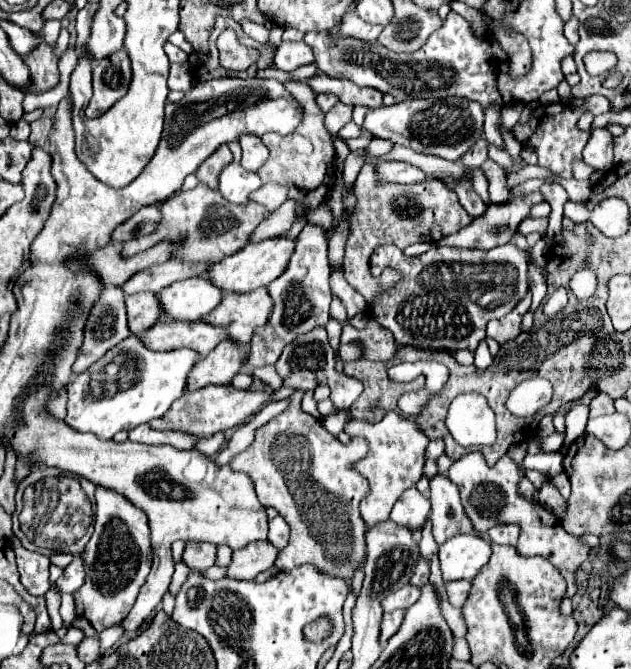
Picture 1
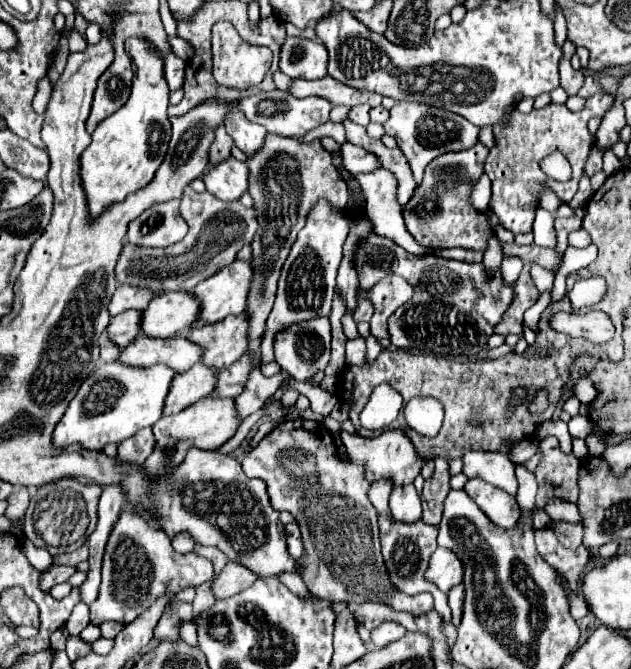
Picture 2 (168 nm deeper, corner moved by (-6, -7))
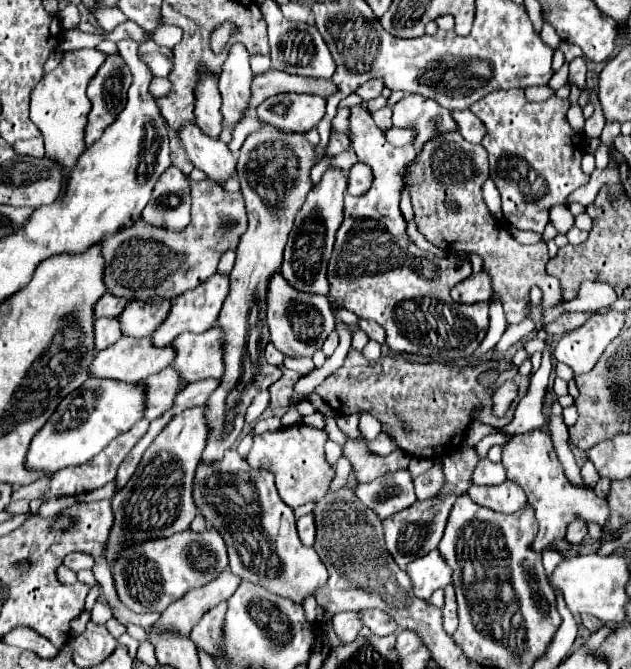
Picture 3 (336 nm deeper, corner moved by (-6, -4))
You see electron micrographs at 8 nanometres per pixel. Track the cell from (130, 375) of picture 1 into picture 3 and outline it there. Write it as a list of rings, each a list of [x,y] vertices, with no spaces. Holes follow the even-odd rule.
[[[91,377],[63,399],[49,421],[37,431],[27,451],[27,469],[51,475],[63,467],[87,463],[141,417],[143,387],[123,385],[121,381],[95,381],[95,377]]]

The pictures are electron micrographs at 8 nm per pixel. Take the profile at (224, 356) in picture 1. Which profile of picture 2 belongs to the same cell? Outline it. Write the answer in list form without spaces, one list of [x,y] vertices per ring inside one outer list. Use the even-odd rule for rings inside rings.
[[[195,364],[187,372],[175,376],[171,384],[171,392],[167,396],[165,414],[177,414],[187,406],[195,404],[197,400],[211,394],[217,386],[219,372],[205,364]]]

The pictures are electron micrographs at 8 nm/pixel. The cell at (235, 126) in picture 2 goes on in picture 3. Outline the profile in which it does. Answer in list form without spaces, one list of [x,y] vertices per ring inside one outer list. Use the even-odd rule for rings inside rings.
[[[235,43],[229,49],[229,57],[223,63],[223,71],[219,77],[219,91],[223,97],[223,125],[233,127],[243,117],[243,109],[247,107],[249,85],[253,71],[249,67],[249,53],[245,45]]]

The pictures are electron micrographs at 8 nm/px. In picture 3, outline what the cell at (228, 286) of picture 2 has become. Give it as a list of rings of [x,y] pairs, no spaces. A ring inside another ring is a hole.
[[[215,273],[203,285],[199,285],[193,291],[187,291],[187,293],[179,295],[177,299],[173,299],[171,311],[169,311],[167,319],[163,321],[163,325],[159,325],[159,329],[155,329],[155,333],[151,335],[151,343],[155,347],[167,347],[183,331],[205,333],[207,329],[211,329],[219,317],[219,311],[221,311],[225,297],[227,297],[227,289],[229,289],[229,277]]]

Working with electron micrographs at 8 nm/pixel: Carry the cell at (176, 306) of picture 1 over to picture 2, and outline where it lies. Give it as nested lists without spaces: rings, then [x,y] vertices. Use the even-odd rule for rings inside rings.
[[[161,292],[143,310],[141,328],[151,338],[171,338],[187,332],[201,312],[201,302],[189,292]]]

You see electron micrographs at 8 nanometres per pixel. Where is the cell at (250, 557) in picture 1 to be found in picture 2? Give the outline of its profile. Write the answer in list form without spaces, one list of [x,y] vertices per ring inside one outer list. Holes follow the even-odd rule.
[[[229,562],[223,572],[217,576],[215,584],[213,584],[213,594],[215,598],[227,598],[227,596],[235,596],[241,590],[249,588],[255,584],[259,576],[255,572],[251,572],[249,568],[245,568],[239,562]]]

